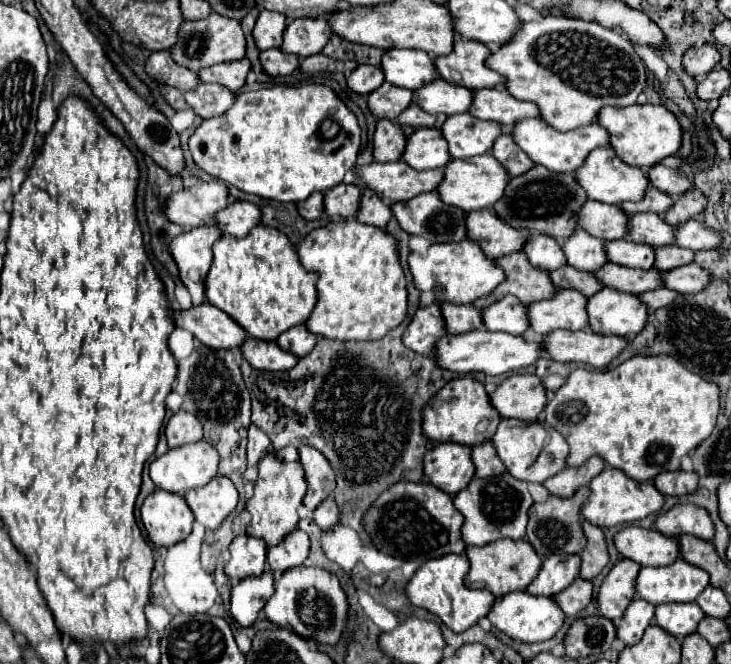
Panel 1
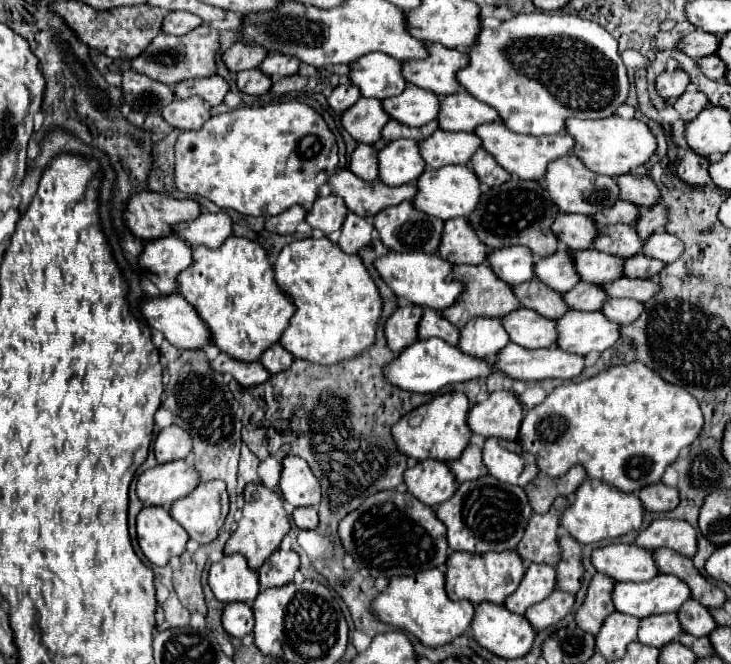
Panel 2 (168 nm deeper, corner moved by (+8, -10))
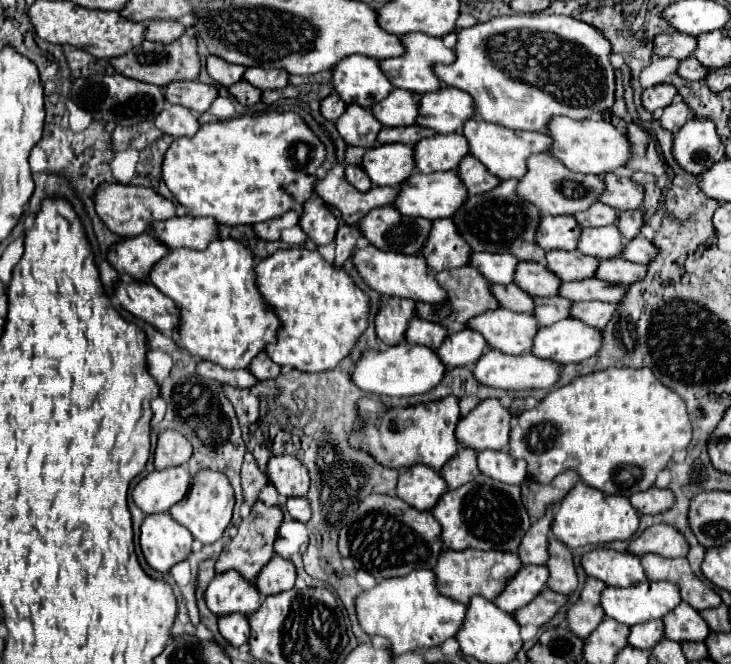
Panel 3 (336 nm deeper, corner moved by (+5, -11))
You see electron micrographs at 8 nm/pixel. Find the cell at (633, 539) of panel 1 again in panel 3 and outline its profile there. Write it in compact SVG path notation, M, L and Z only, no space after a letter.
M606 548L590 550L582 556L582 568L586 576L602 580L606 586L634 586L646 580L640 558L628 552L616 552Z

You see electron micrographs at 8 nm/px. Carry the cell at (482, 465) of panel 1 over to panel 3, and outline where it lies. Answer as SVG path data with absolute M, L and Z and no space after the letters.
M464 446L440 470L440 476L446 480L446 486L450 490L456 490L456 488L468 484L478 474L480 474L480 470L476 466L476 452L472 448L464 448Z

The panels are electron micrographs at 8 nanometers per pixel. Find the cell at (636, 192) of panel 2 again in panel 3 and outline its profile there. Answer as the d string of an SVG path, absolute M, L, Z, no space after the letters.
M604 174L600 176L606 184L602 196L598 202L608 204L616 210L636 210L642 204L644 188L630 178L620 178L616 174Z

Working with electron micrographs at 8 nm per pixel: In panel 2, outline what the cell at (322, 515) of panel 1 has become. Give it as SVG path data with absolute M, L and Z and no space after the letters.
M299 507L293 513L293 521L299 529L315 529L319 523L319 515L313 507Z

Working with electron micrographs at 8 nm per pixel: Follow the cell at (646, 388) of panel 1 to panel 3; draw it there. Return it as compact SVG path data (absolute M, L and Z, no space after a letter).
M608 368L574 378L570 384L552 390L536 408L524 410L510 430L508 454L528 462L528 478L548 484L564 470L574 470L580 480L604 494L630 498L634 492L654 484L656 474L666 468L676 450L686 450L692 438L692 424L684 400L660 384L648 368Z

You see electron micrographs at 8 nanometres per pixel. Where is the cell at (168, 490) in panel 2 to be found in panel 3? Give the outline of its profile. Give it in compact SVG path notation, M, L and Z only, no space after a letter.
M182 466L154 470L136 484L132 490L132 500L144 514L168 512L170 506L188 494L188 488L190 474Z

